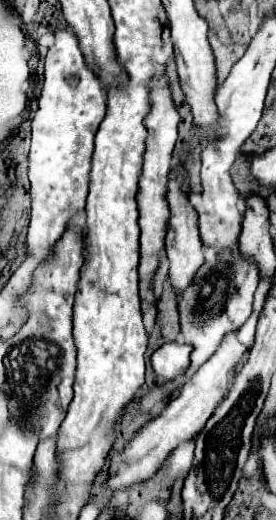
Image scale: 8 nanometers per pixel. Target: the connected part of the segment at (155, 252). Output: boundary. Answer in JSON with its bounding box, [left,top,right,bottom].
[138,75,180,313]

